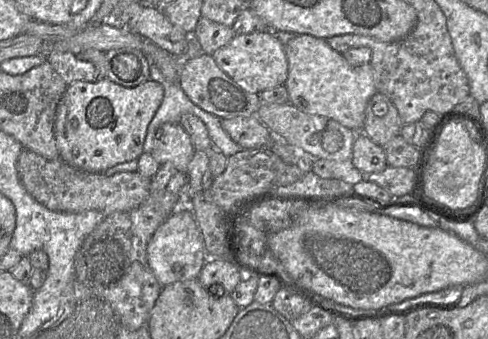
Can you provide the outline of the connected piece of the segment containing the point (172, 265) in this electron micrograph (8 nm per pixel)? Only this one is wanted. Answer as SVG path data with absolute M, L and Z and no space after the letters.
M182 208L162 223L147 246L147 262L162 286L197 279L204 267L205 249L201 231L190 208Z

